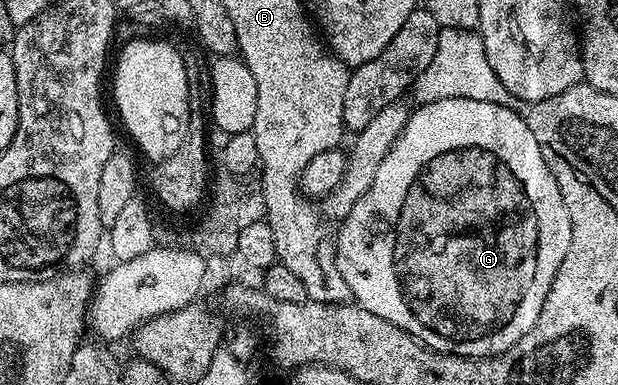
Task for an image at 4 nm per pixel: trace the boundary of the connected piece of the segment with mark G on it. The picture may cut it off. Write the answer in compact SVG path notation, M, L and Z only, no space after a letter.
M443 99L433 103L421 103L408 116L405 127L399 137L394 141L382 163L378 165L378 171L374 176L373 184L366 193L362 194L357 204L350 209L348 215L343 216L340 232L336 235L336 247L334 246L334 267L340 270L340 279L348 286L348 291L353 295L359 307L370 313L378 313L378 317L386 317L390 325L398 325L406 333L410 333L419 343L432 351L441 351L447 355L465 355L467 359L486 359L490 355L497 355L506 349L513 347L522 336L530 333L534 321L538 321L538 313L542 313L542 301L546 301L546 293L550 293L550 285L554 281L554 273L558 273L558 265L562 265L562 257L566 257L566 249L570 249L570 217L566 213L566 205L562 201L562 193L558 189L558 181L550 173L546 161L542 161L542 149L538 149L538 141L534 141L534 133L530 133L530 125L525 116L514 113L510 108L502 105L494 105L490 101L470 101L469 99Z

